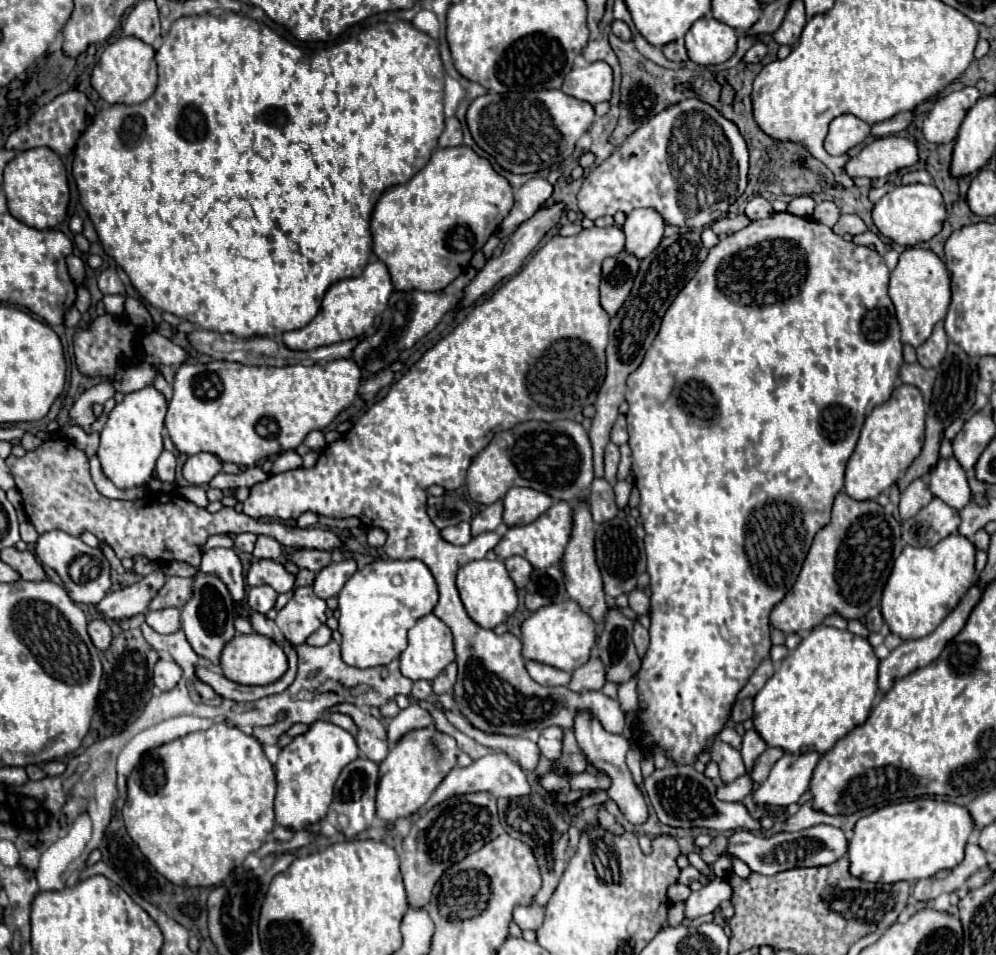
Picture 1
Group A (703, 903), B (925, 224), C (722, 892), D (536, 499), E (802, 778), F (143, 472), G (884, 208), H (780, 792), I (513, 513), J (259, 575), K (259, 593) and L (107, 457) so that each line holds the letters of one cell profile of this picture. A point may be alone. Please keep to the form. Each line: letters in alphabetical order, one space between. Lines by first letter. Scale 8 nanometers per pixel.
A C
B G
D I
E H
F L
J
K

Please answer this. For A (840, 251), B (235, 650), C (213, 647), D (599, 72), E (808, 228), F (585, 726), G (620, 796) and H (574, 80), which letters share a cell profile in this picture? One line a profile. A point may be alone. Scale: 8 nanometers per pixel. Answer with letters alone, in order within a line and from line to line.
A E
B
C
D H
F G

